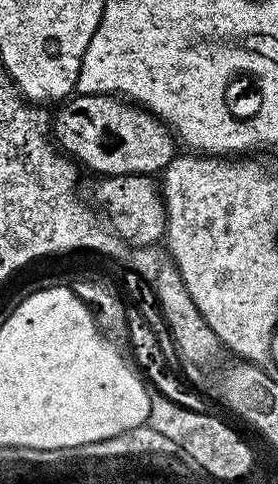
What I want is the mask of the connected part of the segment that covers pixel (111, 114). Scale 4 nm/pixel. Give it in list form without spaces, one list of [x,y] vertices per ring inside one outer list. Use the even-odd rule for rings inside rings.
[[[75,94],[60,108],[63,109],[59,113],[56,111],[53,116],[54,143],[84,169],[87,167],[91,172],[100,172],[98,174],[100,177],[155,174],[158,168],[159,171],[166,169],[167,163],[174,160],[177,155],[177,140],[171,129],[152,112],[140,108],[138,104],[126,98],[114,94],[97,96]]]

